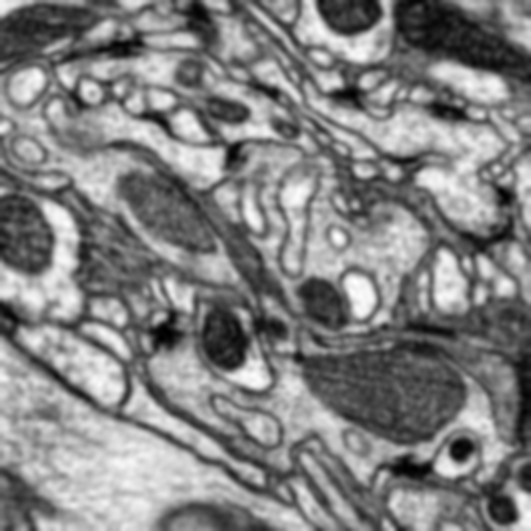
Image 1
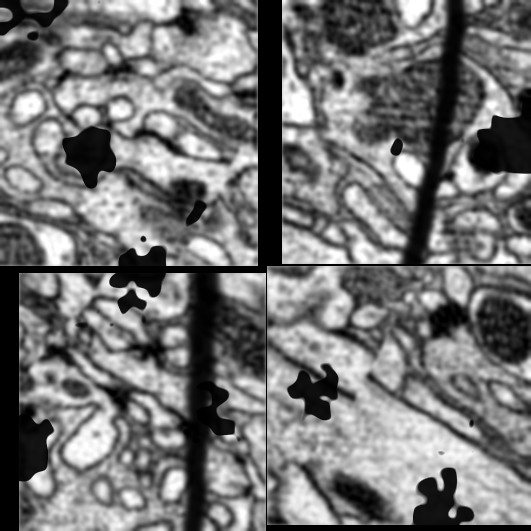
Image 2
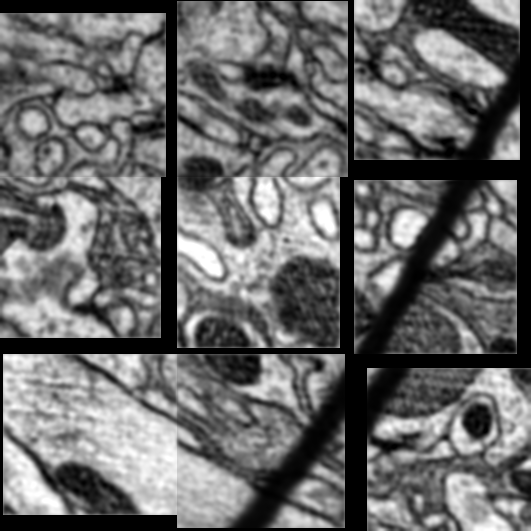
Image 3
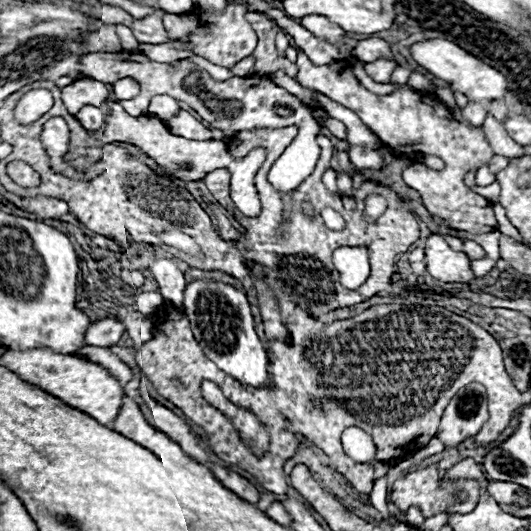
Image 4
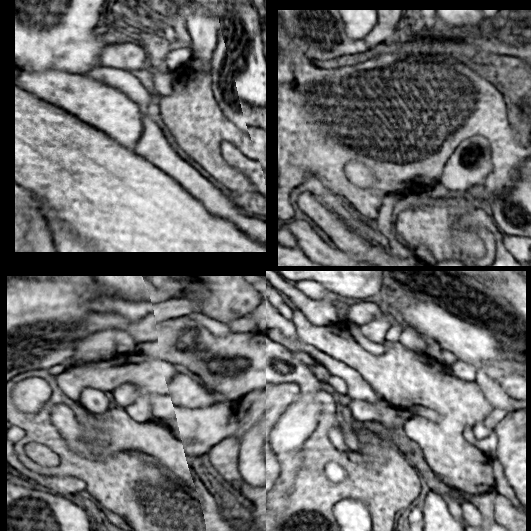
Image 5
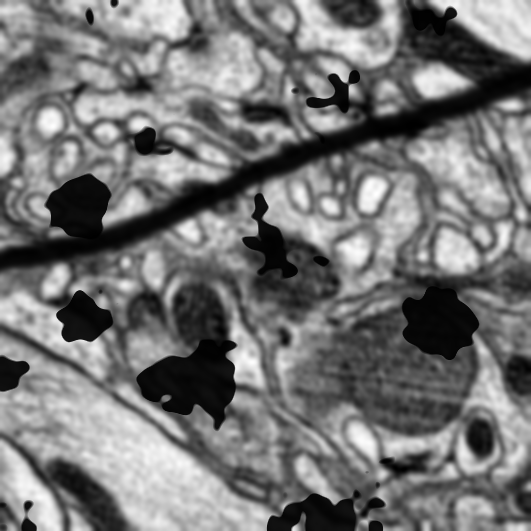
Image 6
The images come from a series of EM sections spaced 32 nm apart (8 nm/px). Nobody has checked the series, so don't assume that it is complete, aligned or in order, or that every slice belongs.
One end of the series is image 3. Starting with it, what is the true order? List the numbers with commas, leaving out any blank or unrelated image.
3, 6, 2, 4, 5, 1

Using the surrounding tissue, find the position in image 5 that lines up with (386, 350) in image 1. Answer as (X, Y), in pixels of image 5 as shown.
(385, 66)

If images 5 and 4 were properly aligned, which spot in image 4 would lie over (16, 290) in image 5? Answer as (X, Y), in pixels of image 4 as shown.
(25, 3)

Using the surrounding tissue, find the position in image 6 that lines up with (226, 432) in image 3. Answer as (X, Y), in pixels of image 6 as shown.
(206, 423)

